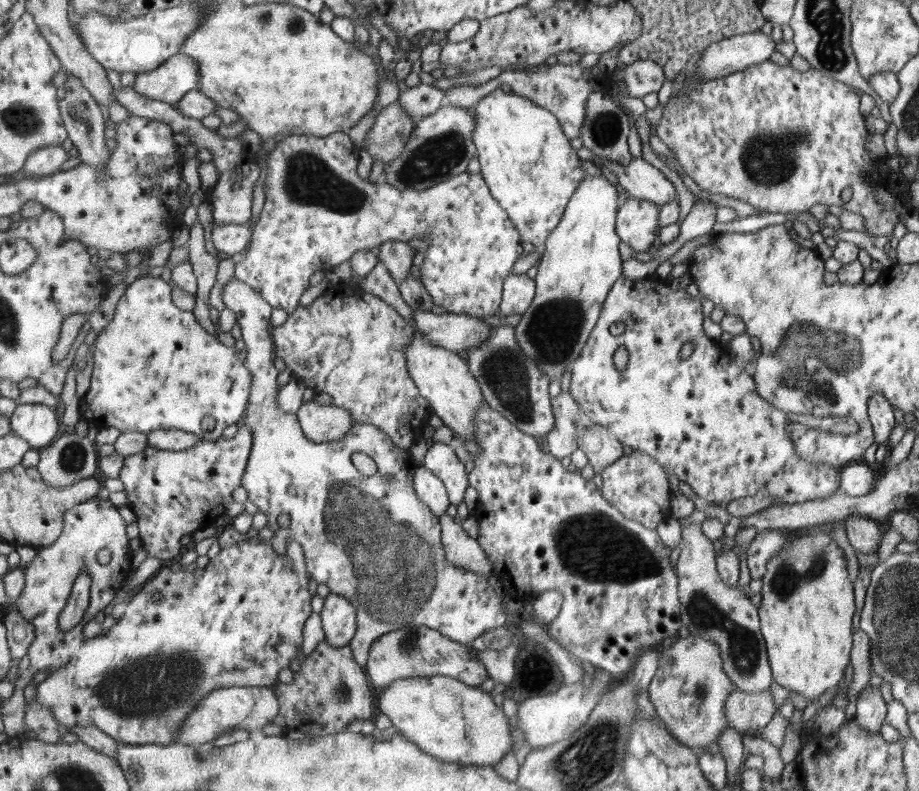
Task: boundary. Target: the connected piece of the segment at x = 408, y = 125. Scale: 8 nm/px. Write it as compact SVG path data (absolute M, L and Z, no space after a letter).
M400 102L384 107L372 129L365 138L366 151L372 156L372 160L380 160L386 166L398 158L404 152L404 146L410 140L416 127L416 120L412 119Z

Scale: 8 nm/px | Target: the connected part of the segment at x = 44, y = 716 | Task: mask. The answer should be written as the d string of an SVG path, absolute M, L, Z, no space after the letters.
M33 698L29 706L25 708L25 723L35 738L47 744L62 743L63 730L57 724L54 712L48 706L40 704Z

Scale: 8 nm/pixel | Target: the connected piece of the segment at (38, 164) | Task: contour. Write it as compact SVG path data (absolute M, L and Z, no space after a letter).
M50 145L33 152L24 163L24 173L32 178L42 178L60 171L62 164L68 158L68 152L62 147Z

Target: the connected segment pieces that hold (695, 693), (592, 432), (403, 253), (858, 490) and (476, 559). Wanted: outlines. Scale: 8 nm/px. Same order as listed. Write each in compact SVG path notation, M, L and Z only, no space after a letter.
M690 635L687 638L677 638L668 643L661 651L662 658L658 663L656 674L649 684L648 696L654 705L659 722L670 732L676 740L687 743L692 751L702 753L706 745L717 743L717 737L727 726L724 714L724 701L728 693L736 690L728 674L724 672L724 664L720 658L720 646L711 639Z
M592 425L592 428L581 431L580 446L586 453L589 463L593 466L596 473L601 473L622 455L626 454L626 448L616 438L604 434L598 426Z
M388 240L379 248L379 262L388 269L396 284L411 275L410 267L416 257L414 257L414 250L410 249L407 242Z
M864 461L846 464L839 471L839 486L848 496L864 496L875 486L872 469Z
M446 513L440 515L439 524L442 526L443 548L452 565L484 576L492 570L492 564L486 560L484 548L480 548L481 544L470 538L462 530L462 526L454 522L452 516Z

